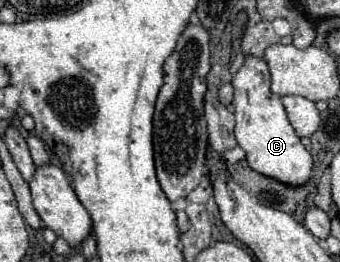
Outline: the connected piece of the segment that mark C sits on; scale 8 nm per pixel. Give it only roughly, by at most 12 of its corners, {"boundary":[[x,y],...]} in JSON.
{"boundary":[[264,59],[234,73],[234,137],[248,165],[304,185],[314,158],[270,93]]}

